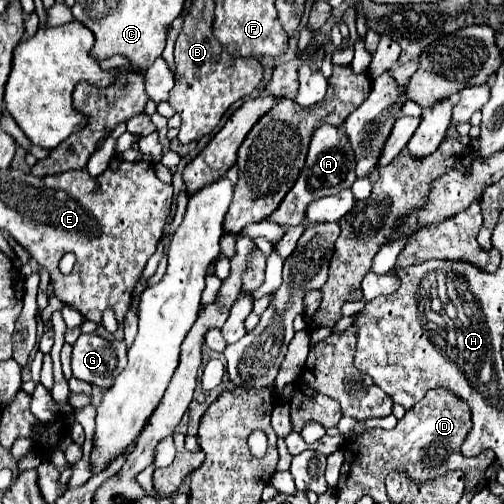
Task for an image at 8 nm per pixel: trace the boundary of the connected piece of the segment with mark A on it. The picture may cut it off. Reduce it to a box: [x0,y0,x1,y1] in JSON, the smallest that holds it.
[270,125,356,227]

